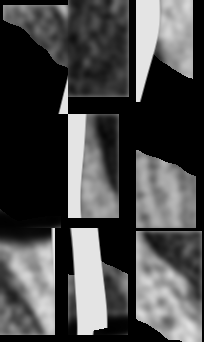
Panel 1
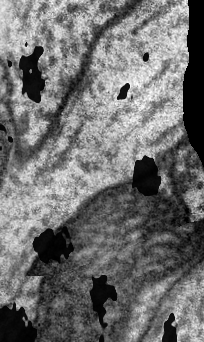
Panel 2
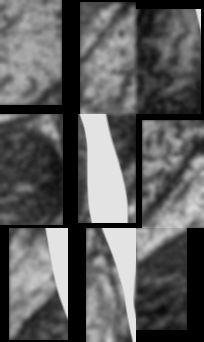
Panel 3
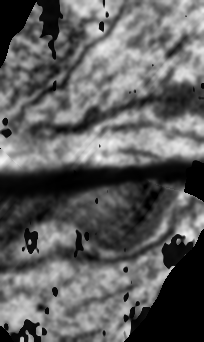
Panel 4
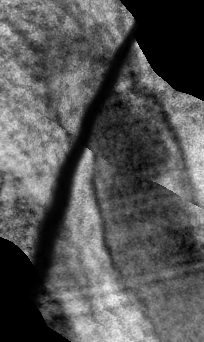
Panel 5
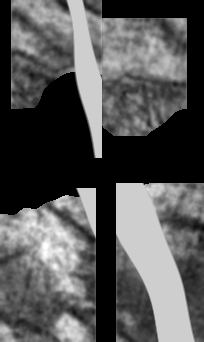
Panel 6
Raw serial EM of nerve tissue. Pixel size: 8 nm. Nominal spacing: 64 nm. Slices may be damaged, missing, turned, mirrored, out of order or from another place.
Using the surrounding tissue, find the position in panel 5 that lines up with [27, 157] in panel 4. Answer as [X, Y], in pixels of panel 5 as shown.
[76, 231]

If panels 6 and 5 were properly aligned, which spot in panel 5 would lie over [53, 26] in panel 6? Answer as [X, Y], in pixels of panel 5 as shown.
[81, 250]

